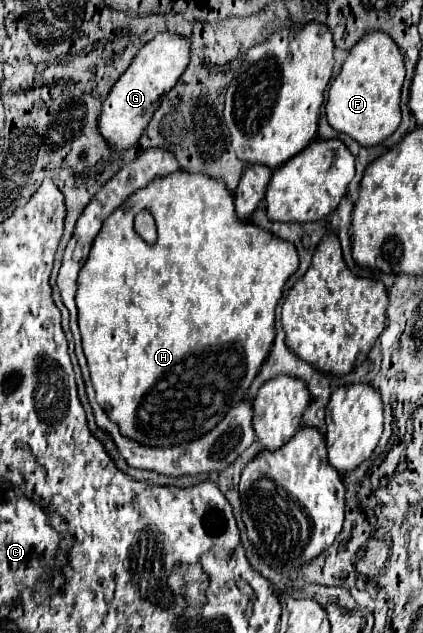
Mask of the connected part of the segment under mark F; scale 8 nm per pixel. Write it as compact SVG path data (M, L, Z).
M372 31L350 49L340 75L328 91L326 117L332 129L346 133L364 147L372 147L390 137L400 125L400 91L404 83L404 57L394 39L382 31Z

